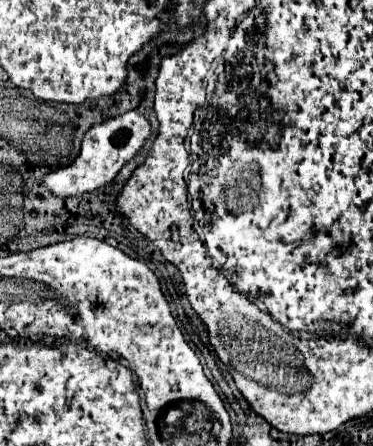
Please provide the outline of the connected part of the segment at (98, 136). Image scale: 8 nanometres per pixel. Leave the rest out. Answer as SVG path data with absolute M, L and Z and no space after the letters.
M128 111L124 115L118 117L110 117L104 119L98 125L92 125L82 141L82 149L80 155L74 159L72 165L68 167L60 167L48 175L44 175L42 185L52 191L58 197L74 197L74 195L84 195L90 191L96 191L98 187L110 185L116 175L120 173L120 169L136 157L136 153L144 147L144 143L148 141L148 137L152 135L152 125L150 121L140 115L138 111Z

